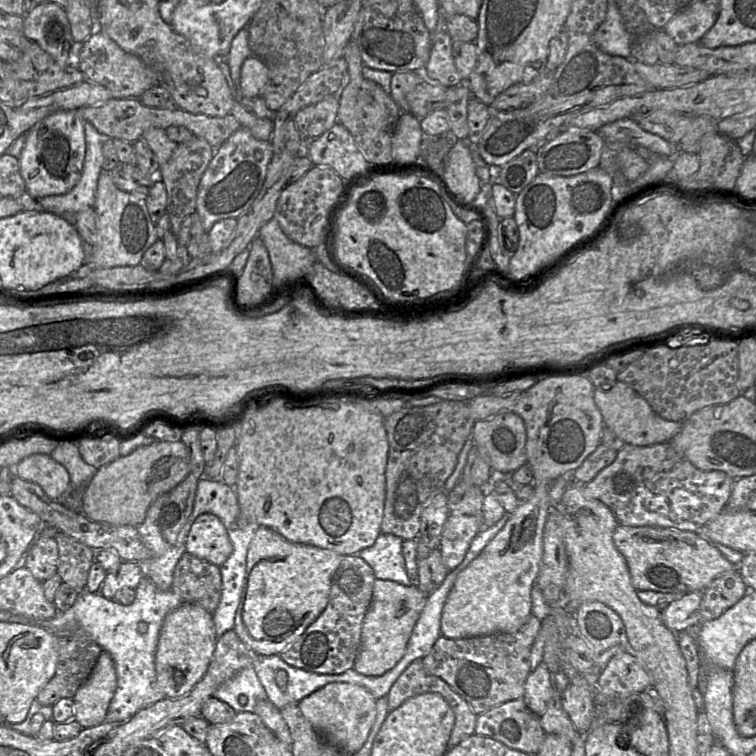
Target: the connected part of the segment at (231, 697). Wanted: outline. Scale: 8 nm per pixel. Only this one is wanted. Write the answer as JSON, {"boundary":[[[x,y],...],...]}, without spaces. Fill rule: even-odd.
{"boundary":[[[253,666],[246,667],[221,684],[213,694],[219,700],[229,704],[235,712],[254,712],[259,700],[268,699],[265,689],[260,683]]]}

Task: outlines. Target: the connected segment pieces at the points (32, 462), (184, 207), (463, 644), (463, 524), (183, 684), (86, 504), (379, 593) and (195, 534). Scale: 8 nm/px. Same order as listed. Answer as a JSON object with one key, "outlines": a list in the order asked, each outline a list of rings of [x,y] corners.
{"outlines":[[[[32,454],[14,466],[18,477],[38,484],[47,496],[60,499],[70,488],[67,469],[48,454]]],[[[194,136],[187,142],[177,144],[177,148],[173,152],[171,158],[164,164],[160,165],[158,178],[165,184],[167,191],[167,208],[166,213],[170,217],[170,232],[178,239],[181,224],[183,220],[196,212],[198,186],[202,176],[207,169],[210,161],[215,153],[215,149],[204,139]]],[[[531,614],[522,628],[514,633],[496,633],[460,639],[450,639],[440,635],[430,652],[421,660],[429,673],[442,678],[478,716],[505,702],[522,699],[525,682],[531,672],[531,648],[540,629],[541,621]]],[[[449,513],[439,546],[443,563],[449,571],[462,562],[471,541],[483,527],[482,513],[481,515]]],[[[182,602],[162,624],[155,652],[157,684],[167,698],[180,698],[204,676],[215,651],[217,636],[213,615],[201,606]]],[[[157,440],[141,446],[127,456],[97,469],[86,486],[82,501],[82,513],[92,521],[113,525],[139,526],[145,519],[150,505],[163,494],[180,484],[190,470],[189,453],[179,441]]],[[[374,581],[372,599],[362,623],[360,647],[354,670],[368,675],[382,675],[402,658],[412,630],[427,601],[428,595],[416,583],[405,586],[396,581]]],[[[211,513],[199,515],[186,538],[185,552],[220,567],[233,552],[222,521]]]]}

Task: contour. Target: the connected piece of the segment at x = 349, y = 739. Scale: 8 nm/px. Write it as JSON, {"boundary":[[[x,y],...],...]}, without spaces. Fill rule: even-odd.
{"boundary":[[[328,683],[300,700],[299,707],[323,740],[348,754],[363,746],[376,718],[376,699],[366,687],[356,683]]]}

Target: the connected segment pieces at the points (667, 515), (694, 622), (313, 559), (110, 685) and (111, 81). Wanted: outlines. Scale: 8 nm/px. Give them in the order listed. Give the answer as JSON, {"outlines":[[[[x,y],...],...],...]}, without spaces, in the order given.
{"outlines":[[[[671,443],[650,446],[624,444],[615,460],[588,483],[583,484],[583,495],[604,503],[621,525],[657,526],[683,531],[699,532],[703,526],[726,507],[734,479],[722,471],[702,471],[683,457]]],[[[695,591],[670,603],[662,611],[665,625],[676,634],[692,628],[698,628],[701,621],[701,601],[703,592]]],[[[259,526],[250,543],[246,573],[233,630],[239,639],[258,655],[279,654],[292,644],[325,609],[335,574],[343,556],[309,544],[294,543],[275,530]]],[[[103,650],[91,674],[73,697],[73,719],[82,728],[103,723],[116,687],[117,675],[114,661],[108,652]]],[[[103,31],[92,34],[84,43],[78,56],[78,69],[84,77],[104,86],[113,98],[140,98],[148,89],[160,85],[159,75],[139,57],[125,52]]]]}

